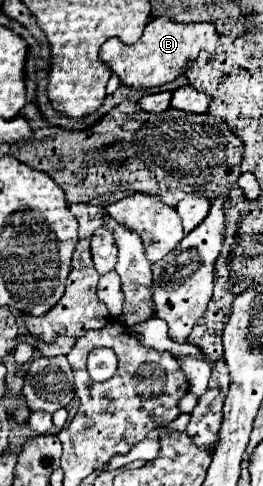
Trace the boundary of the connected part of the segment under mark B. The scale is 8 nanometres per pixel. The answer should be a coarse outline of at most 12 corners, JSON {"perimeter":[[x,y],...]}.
{"perimeter":[[154,18],[136,44],[110,38],[100,60],[132,90],[182,76],[214,24]]}

